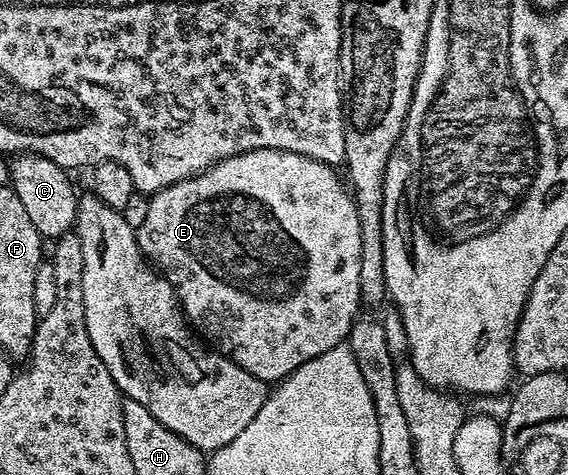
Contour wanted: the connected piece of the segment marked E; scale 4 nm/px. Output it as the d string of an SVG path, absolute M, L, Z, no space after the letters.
M259 148L219 160L215 165L207 167L202 174L171 184L152 195L149 198L147 216L135 233L142 254L160 271L177 294L177 301L181 304L188 325L217 353L230 358L239 368L243 368L251 376L259 376L259 380L264 382L276 384L295 372L295 368L307 364L307 360L323 356L323 352L342 345L348 339L349 330L358 317L357 306L362 305L359 288L361 245L359 216L355 212L353 195L334 167L326 162L311 160L311 156L299 156L297 152L283 152L275 148Z

